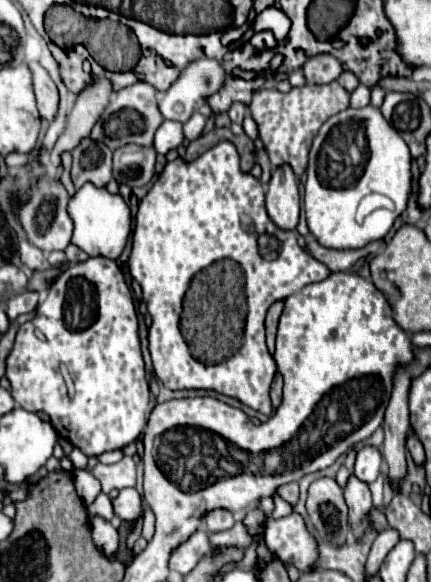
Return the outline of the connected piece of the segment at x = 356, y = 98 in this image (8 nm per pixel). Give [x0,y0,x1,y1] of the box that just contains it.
[351,84,371,108]

